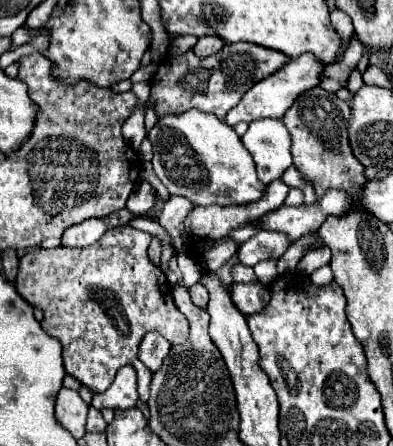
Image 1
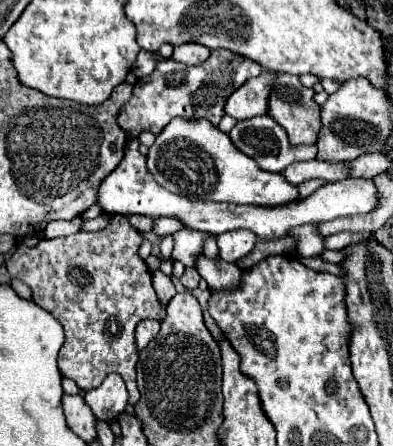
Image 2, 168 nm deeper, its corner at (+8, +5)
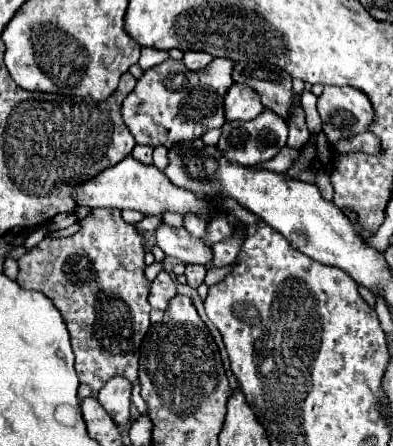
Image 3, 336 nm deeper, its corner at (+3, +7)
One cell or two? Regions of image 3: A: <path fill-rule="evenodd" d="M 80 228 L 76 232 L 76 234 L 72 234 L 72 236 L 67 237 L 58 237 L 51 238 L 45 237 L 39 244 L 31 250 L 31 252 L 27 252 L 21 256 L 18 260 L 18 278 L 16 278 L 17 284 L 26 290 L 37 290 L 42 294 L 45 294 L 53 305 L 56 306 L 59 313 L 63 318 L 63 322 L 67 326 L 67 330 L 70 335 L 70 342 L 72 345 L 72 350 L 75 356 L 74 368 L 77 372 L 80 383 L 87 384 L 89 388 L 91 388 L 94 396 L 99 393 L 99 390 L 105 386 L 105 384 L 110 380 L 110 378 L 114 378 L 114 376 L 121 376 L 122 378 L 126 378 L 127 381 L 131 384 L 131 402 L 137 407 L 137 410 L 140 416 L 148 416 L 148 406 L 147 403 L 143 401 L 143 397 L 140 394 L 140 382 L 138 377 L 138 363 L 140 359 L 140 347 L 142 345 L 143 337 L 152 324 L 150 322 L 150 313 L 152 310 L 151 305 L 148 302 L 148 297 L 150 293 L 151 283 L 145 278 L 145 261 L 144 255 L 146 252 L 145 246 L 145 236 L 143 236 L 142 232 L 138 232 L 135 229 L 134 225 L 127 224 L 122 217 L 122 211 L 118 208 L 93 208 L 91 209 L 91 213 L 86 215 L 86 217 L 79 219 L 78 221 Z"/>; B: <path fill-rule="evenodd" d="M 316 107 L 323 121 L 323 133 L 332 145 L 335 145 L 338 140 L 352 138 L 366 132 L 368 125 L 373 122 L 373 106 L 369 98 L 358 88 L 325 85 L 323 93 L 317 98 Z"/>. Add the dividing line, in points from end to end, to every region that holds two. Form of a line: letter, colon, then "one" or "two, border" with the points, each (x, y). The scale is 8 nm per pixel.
A: one
B: one

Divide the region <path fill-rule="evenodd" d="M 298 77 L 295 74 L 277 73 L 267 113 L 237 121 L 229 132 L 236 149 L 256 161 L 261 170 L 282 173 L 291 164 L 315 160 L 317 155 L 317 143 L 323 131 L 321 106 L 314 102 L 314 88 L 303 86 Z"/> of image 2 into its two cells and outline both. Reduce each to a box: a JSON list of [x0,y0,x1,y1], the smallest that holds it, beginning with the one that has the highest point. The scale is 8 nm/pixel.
[[268,73,321,147],[229,113,318,173]]

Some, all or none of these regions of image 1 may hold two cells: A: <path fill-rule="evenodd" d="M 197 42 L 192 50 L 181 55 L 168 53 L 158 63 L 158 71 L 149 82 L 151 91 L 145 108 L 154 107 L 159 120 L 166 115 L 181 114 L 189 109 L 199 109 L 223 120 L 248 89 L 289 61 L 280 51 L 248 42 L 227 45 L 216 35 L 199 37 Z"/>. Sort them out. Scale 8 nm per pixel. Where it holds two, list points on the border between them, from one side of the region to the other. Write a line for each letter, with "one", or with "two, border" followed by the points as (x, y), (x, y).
A: two, border (225, 44), (214, 54), (204, 57), (199, 57), (192, 49)

